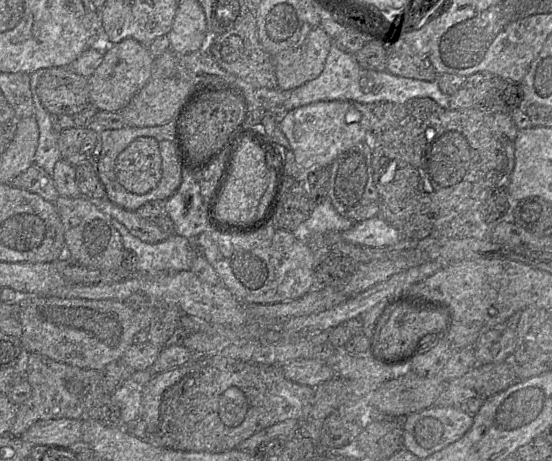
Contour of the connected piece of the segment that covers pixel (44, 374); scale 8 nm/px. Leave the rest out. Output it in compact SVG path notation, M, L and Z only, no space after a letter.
M29 353L25 379L31 386L31 395L25 402L18 405L14 422L8 434L13 437L20 437L30 426L39 420L85 418L84 408L80 399L68 390L66 382L68 379L94 381L94 379L100 378L100 375L100 371L83 369L54 361L41 354Z

